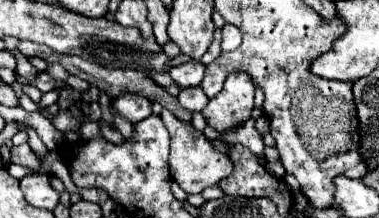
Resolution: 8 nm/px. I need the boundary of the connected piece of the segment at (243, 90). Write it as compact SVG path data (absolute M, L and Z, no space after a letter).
M231 72L223 84L223 90L209 100L201 114L217 132L229 130L251 116L253 92L255 88L251 76L243 72Z

